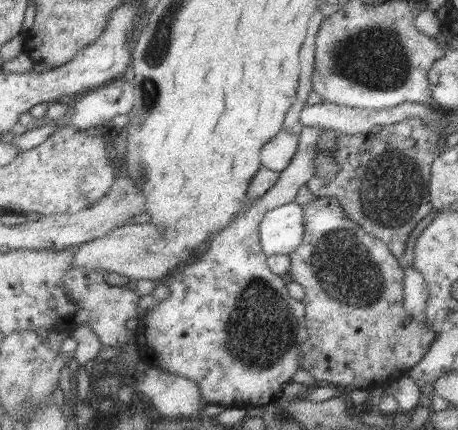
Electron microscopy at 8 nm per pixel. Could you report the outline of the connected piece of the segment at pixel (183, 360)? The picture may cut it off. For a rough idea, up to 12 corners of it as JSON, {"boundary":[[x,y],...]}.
{"boundary":[[318,126],[278,179],[168,279],[139,361],[208,404],[276,404],[304,304],[259,242],[315,175]]}

